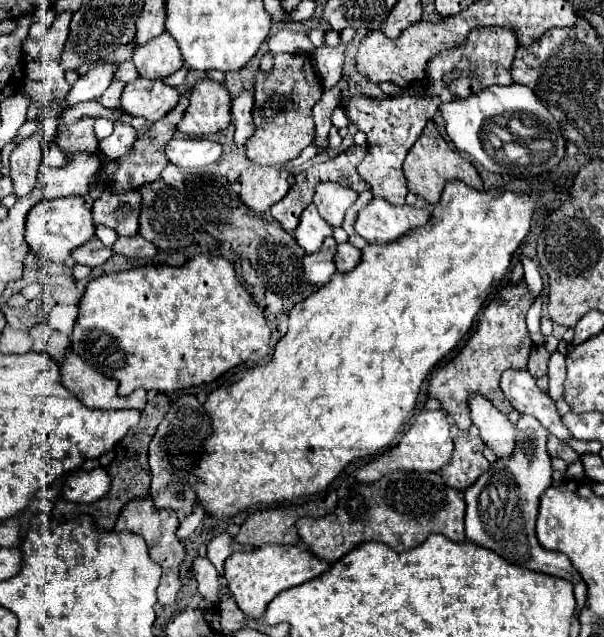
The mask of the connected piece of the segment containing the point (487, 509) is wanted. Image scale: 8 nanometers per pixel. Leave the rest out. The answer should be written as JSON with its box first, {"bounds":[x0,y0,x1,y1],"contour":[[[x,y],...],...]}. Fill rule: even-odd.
{"bounds":[464,416,586,614],"contour":[[[520,416],[518,424],[516,424],[516,442],[514,442],[512,456],[510,458],[498,458],[496,462],[492,462],[488,472],[484,472],[468,488],[468,492],[464,492],[464,498],[466,498],[466,538],[470,542],[482,546],[482,548],[496,552],[498,556],[502,556],[510,564],[530,568],[534,572],[542,572],[542,574],[548,574],[548,576],[566,578],[568,582],[574,584],[574,598],[576,598],[576,604],[578,604],[576,614],[580,614],[582,606],[586,604],[586,584],[584,584],[584,580],[580,580],[580,574],[576,574],[570,560],[562,552],[548,552],[548,550],[540,548],[540,544],[536,540],[536,532],[534,532],[536,516],[538,516],[538,498],[552,484],[552,464],[550,464],[550,456],[544,448],[546,440],[548,440],[548,430],[542,428],[542,424],[536,418]]]}

